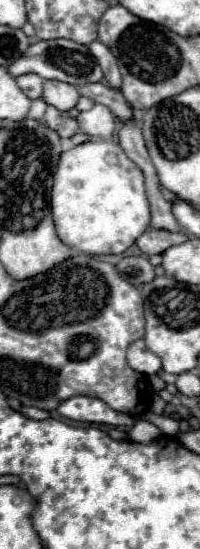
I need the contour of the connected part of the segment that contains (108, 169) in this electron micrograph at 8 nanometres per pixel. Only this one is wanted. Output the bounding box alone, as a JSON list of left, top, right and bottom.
[52,138,150,254]

